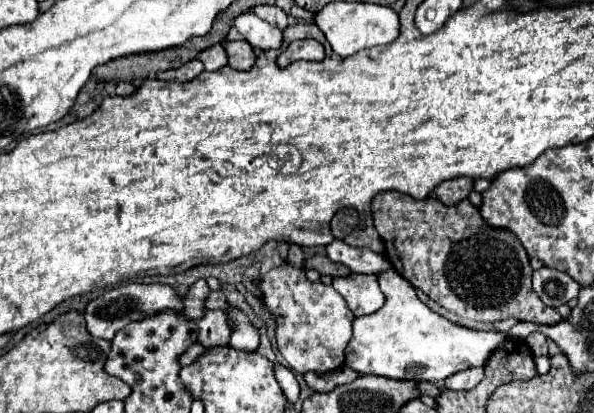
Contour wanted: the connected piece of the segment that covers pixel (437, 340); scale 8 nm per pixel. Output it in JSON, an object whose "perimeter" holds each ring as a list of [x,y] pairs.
{"perimeter":[[[395,269],[379,275],[379,287],[385,295],[385,305],[367,317],[353,321],[353,339],[347,345],[345,365],[359,375],[379,375],[389,379],[411,381],[443,381],[459,371],[483,367],[485,361],[501,349],[507,335],[499,331],[477,331],[461,327],[435,311],[415,295],[413,285]]]}

